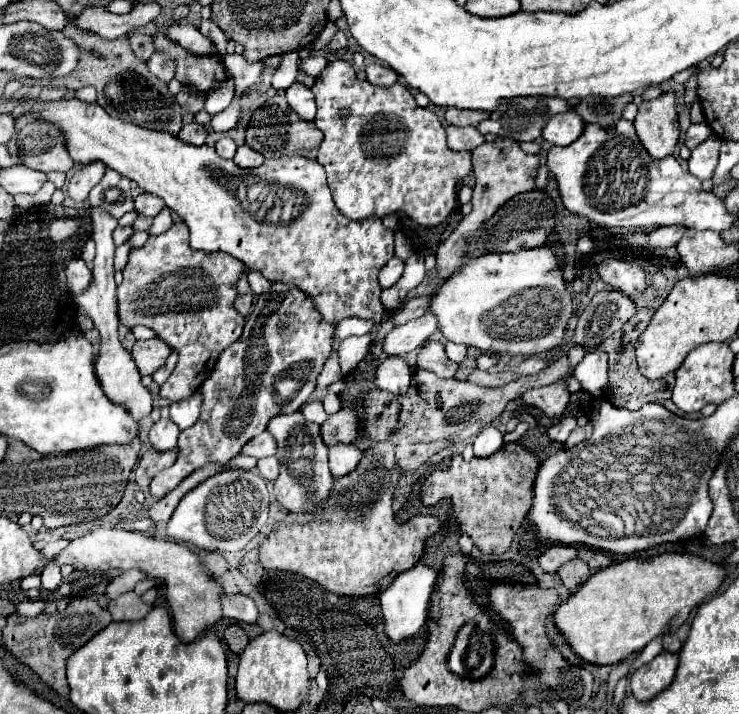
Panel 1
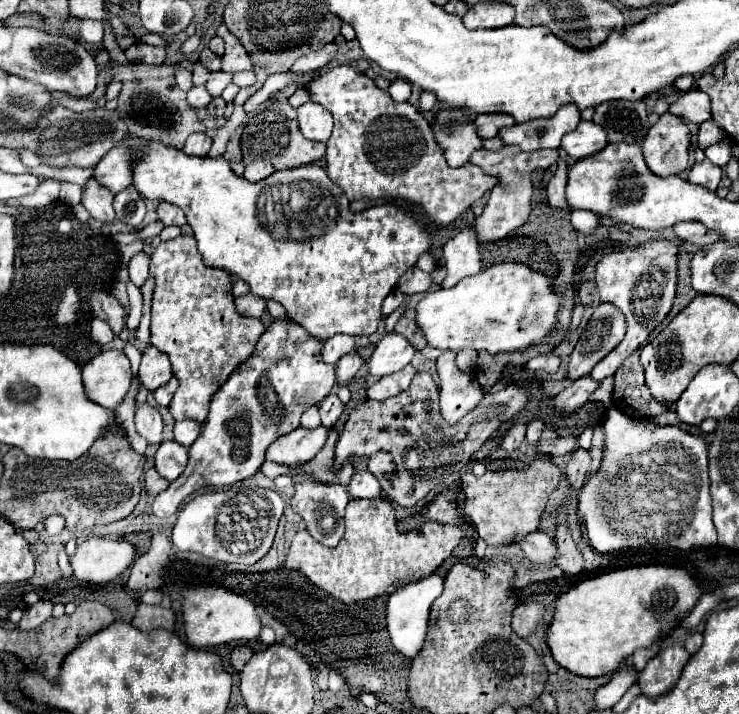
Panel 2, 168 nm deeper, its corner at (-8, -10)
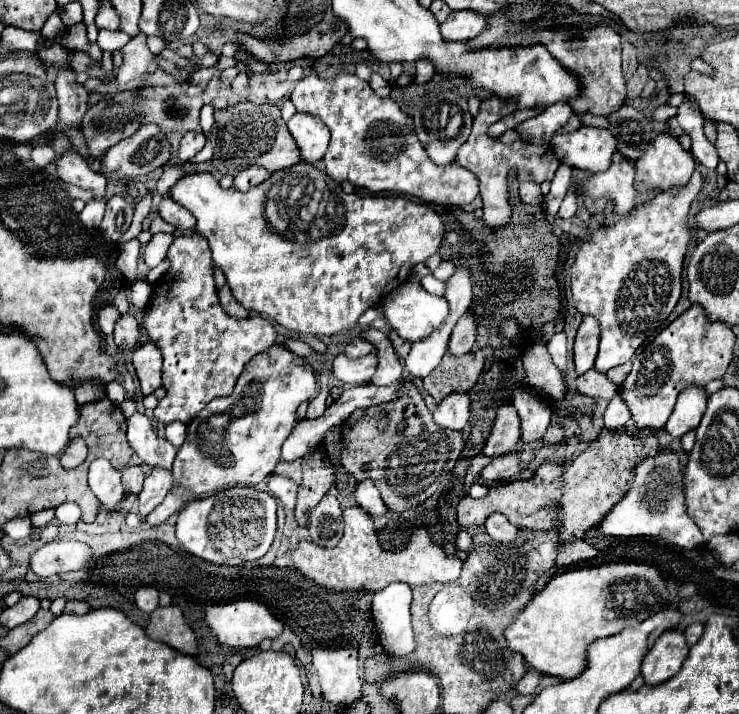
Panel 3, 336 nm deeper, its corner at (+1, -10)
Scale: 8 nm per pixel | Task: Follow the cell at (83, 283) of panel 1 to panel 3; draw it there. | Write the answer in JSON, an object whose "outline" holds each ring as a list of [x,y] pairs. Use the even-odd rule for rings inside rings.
{"outline":[[[122,315],[122,319],[118,319],[116,329],[114,329],[114,341],[122,351],[130,351],[140,343],[142,337],[142,327],[140,323],[132,317],[132,315]]]}

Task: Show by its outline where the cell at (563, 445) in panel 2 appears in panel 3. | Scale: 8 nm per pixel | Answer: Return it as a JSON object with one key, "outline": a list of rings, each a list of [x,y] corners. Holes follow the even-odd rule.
{"outline":[[[508,453],[508,455],[502,455],[502,457],[492,459],[480,471],[480,477],[486,483],[492,483],[492,481],[510,481],[518,471],[520,471],[520,459],[518,459],[518,455]]]}

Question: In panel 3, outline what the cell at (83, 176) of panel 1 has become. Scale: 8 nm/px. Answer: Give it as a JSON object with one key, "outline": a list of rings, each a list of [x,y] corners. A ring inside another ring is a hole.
{"outline":[[[142,125],[130,139],[114,145],[102,157],[104,175],[108,179],[138,177],[162,169],[170,161],[170,141],[158,125]]]}

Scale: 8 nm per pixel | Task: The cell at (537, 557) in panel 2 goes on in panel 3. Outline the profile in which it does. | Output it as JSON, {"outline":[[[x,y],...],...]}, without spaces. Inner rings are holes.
{"outline":[[[502,513],[490,515],[484,523],[484,529],[494,541],[500,541],[500,543],[508,543],[518,537],[518,527],[514,527]]]}

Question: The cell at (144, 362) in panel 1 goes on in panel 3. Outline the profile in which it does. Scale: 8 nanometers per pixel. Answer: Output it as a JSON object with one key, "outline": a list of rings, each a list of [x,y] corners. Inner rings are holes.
{"outline":[[[144,343],[142,347],[134,349],[134,357],[132,363],[136,367],[138,379],[140,379],[140,387],[142,387],[142,395],[150,395],[154,393],[162,379],[162,353],[154,343]]]}

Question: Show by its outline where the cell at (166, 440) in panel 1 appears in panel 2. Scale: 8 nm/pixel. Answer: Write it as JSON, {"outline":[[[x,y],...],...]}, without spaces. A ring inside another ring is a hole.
{"outline":[[[163,441],[155,453],[155,467],[161,477],[173,481],[187,465],[187,447],[177,441]]]}

